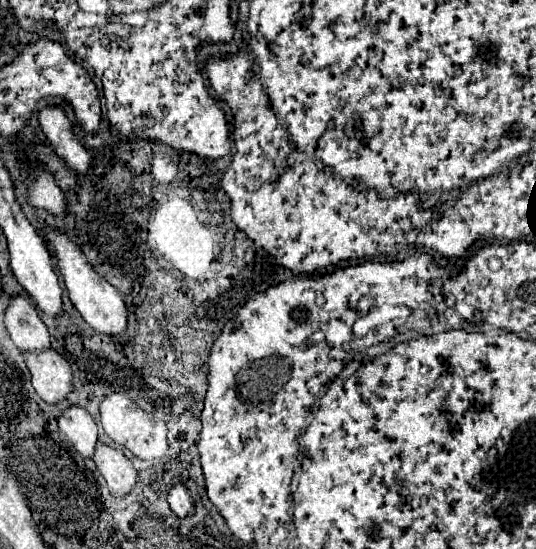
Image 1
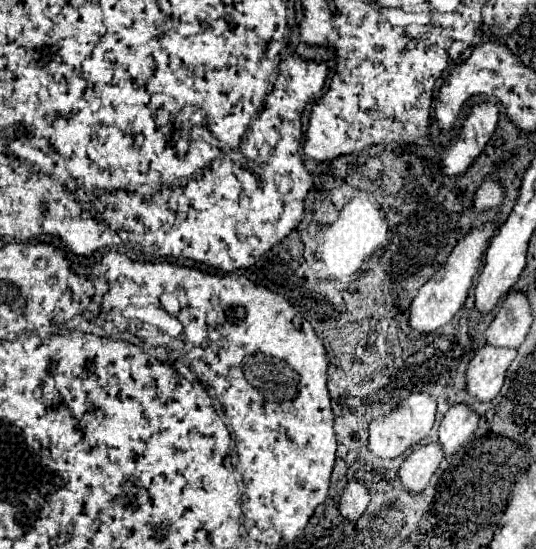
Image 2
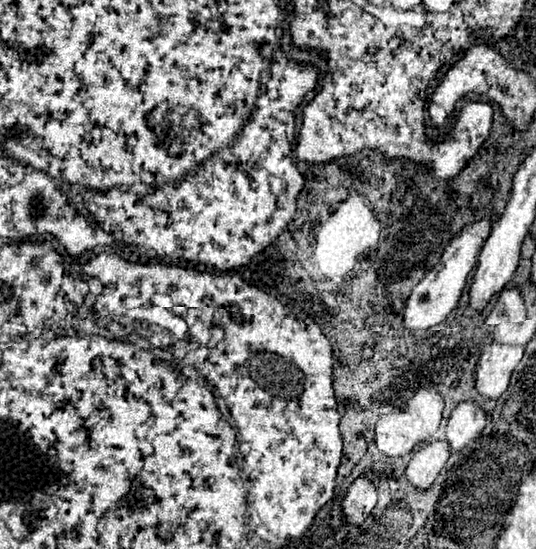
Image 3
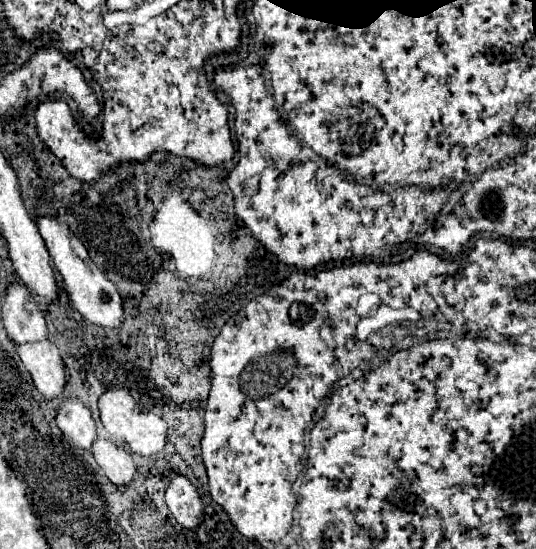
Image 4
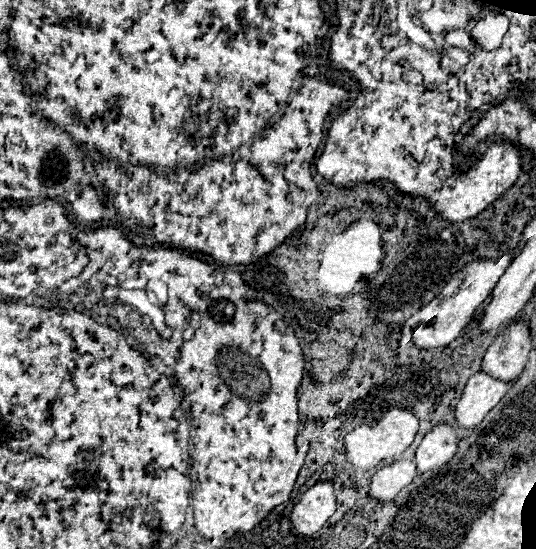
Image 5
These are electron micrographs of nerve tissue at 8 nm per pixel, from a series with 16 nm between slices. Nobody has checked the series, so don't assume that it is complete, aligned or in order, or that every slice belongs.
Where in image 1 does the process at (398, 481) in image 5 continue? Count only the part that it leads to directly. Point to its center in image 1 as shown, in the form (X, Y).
(113, 467)

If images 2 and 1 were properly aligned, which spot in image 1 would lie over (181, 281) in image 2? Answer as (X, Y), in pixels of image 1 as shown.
(354, 281)

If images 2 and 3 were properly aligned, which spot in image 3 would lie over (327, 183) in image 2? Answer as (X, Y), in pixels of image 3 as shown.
(320, 183)

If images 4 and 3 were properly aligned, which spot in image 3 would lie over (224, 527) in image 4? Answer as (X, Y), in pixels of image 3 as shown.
(318, 527)

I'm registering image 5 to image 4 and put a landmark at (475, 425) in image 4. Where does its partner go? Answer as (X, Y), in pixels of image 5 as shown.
(31, 390)

